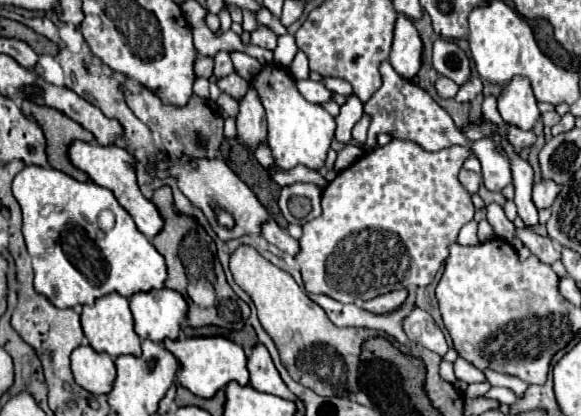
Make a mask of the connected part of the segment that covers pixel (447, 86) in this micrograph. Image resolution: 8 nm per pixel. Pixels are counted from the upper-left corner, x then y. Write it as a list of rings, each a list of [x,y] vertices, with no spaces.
[[[439,76],[437,82],[435,82],[435,90],[437,90],[439,98],[455,98],[459,86],[453,80],[449,80],[445,76]]]

